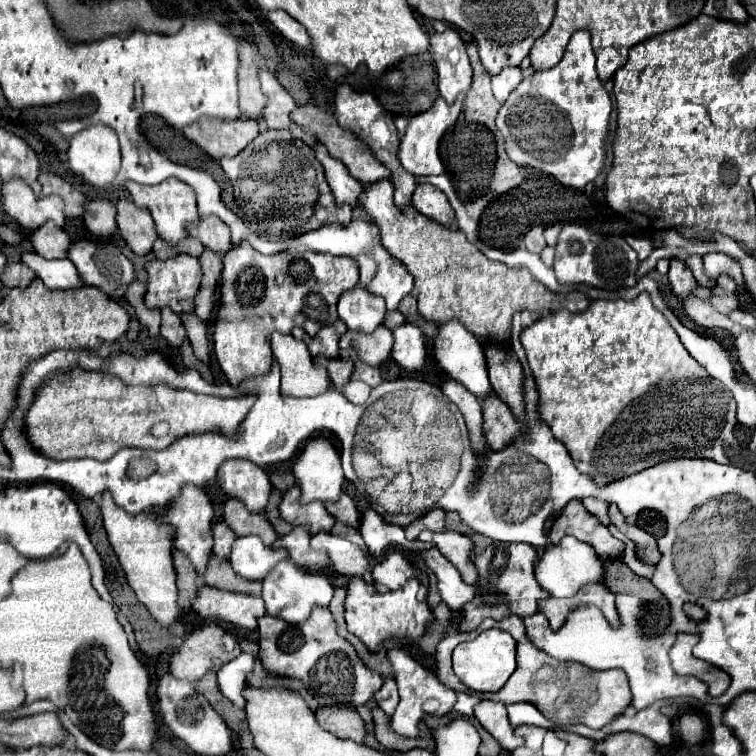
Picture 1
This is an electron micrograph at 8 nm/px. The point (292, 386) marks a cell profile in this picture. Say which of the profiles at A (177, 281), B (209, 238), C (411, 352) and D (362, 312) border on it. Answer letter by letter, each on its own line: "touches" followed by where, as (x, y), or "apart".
A: apart
B: apart
C: apart
D: apart

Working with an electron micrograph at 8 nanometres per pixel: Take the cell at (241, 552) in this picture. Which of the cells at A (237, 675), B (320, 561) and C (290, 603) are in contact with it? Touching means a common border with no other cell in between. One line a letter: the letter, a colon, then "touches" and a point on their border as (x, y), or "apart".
A: apart
B: touches (284, 550)
C: touches (274, 567)

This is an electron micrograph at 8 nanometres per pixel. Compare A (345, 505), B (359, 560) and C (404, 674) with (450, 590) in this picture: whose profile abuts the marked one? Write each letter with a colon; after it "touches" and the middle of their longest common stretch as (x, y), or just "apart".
A: apart
B: apart
C: apart

